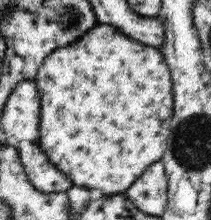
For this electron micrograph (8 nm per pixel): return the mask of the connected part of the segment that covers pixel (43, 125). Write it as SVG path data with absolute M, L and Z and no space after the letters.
M95 23L93 28L86 30L85 34L82 34L74 43L66 44L64 47L56 48L51 52L39 67L35 81L40 92L39 140L41 146L51 163L68 179L71 179L74 185L91 189L100 196L125 193L133 181L137 180L150 164L161 160L170 135L171 118L174 113L174 92L171 88L172 76L169 67L157 47L133 40L113 25Z

